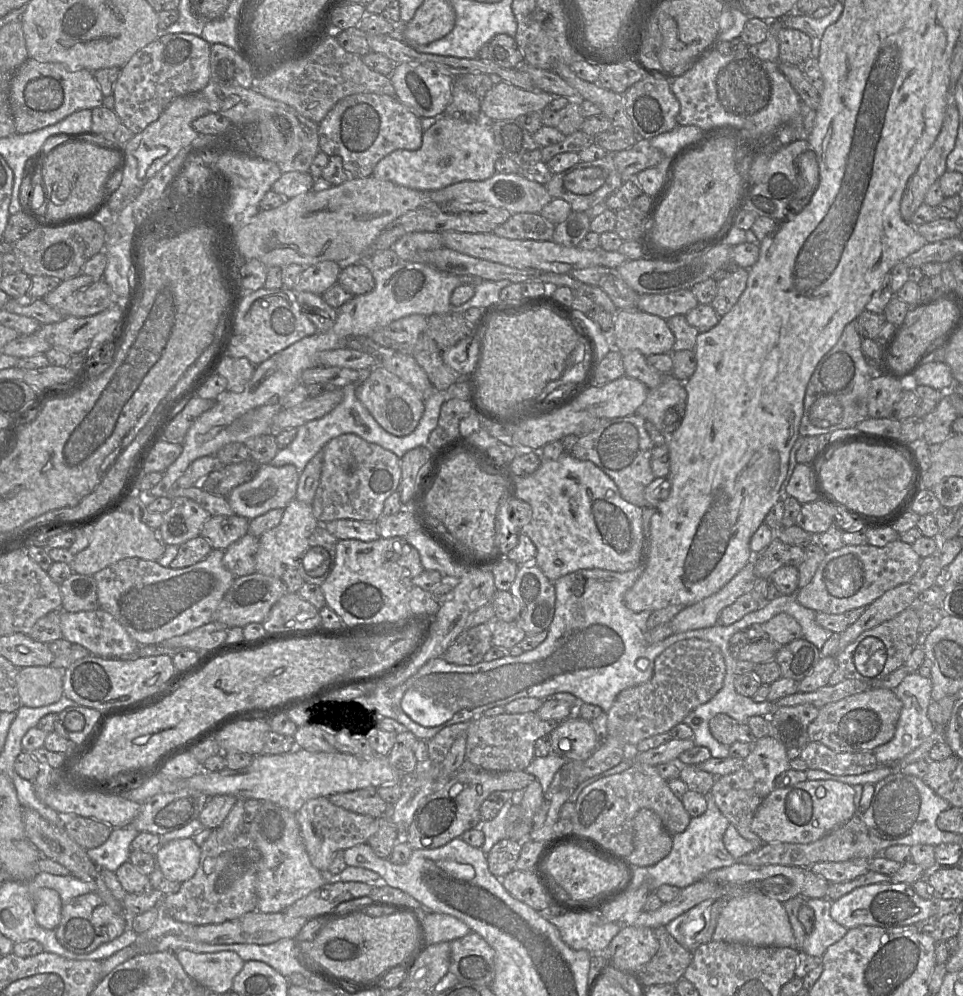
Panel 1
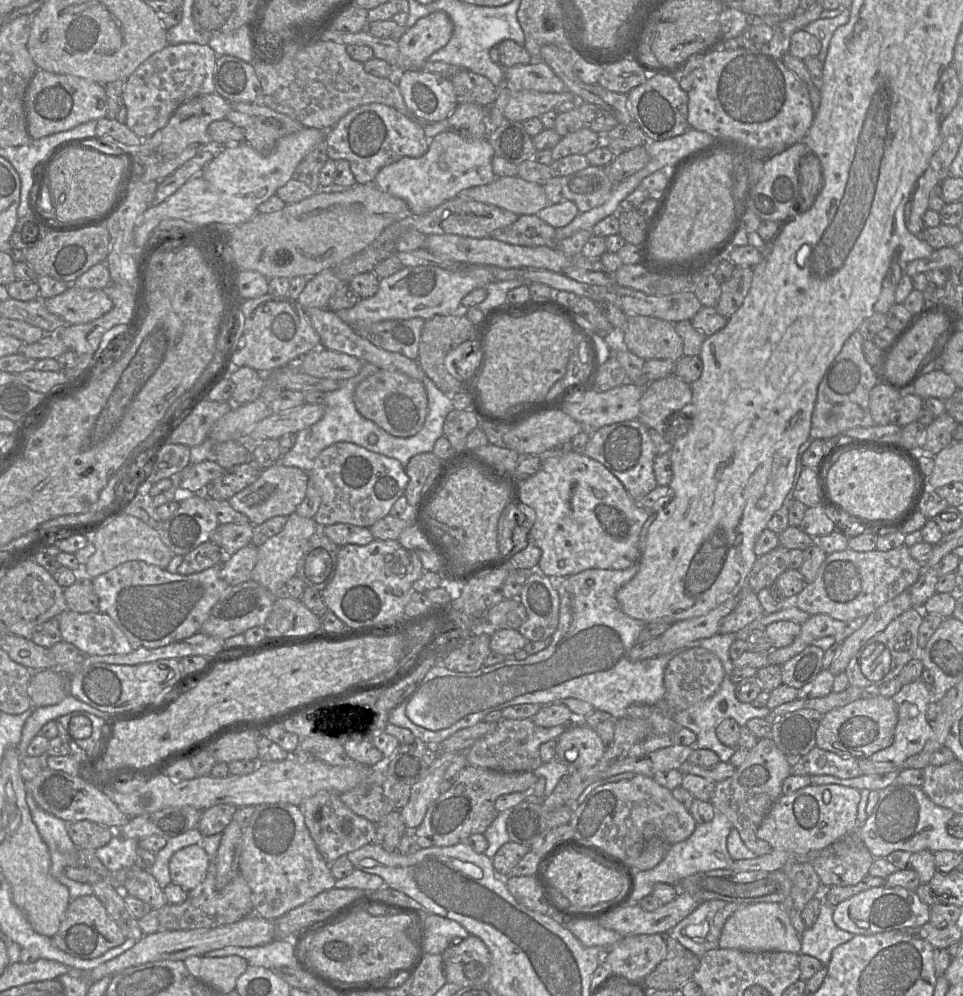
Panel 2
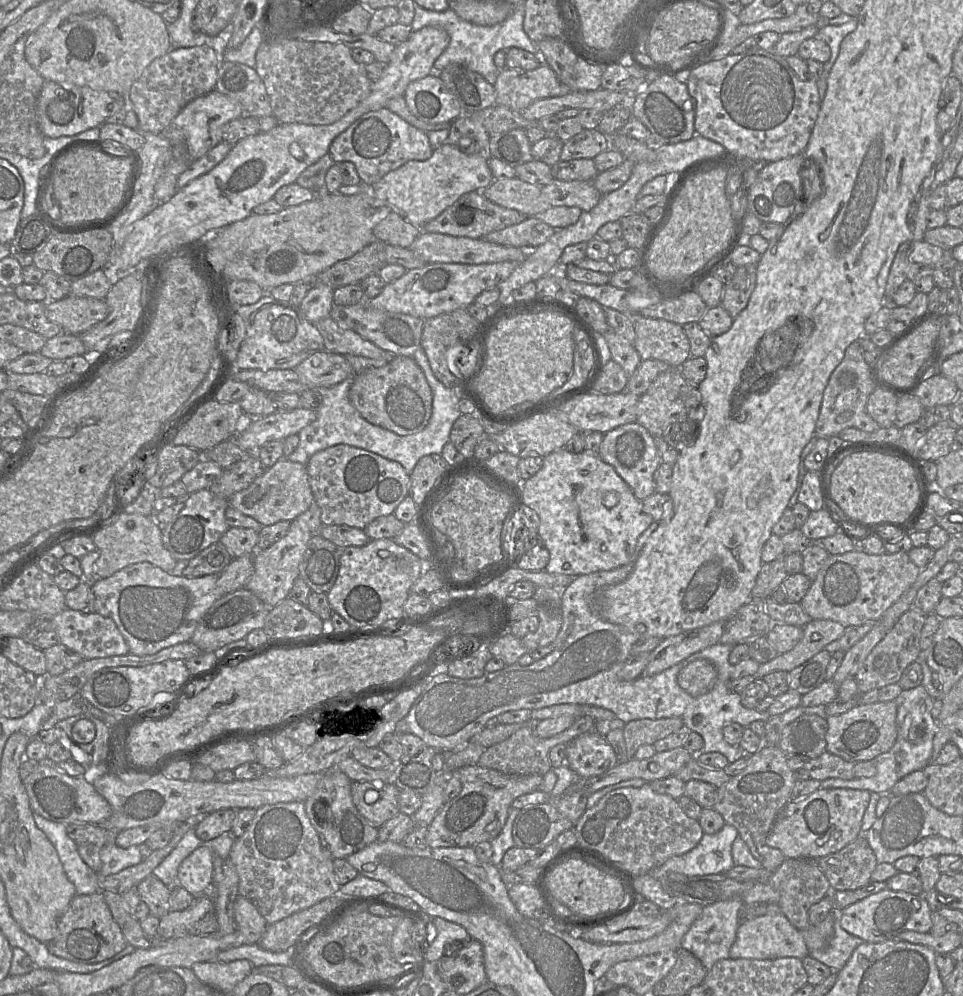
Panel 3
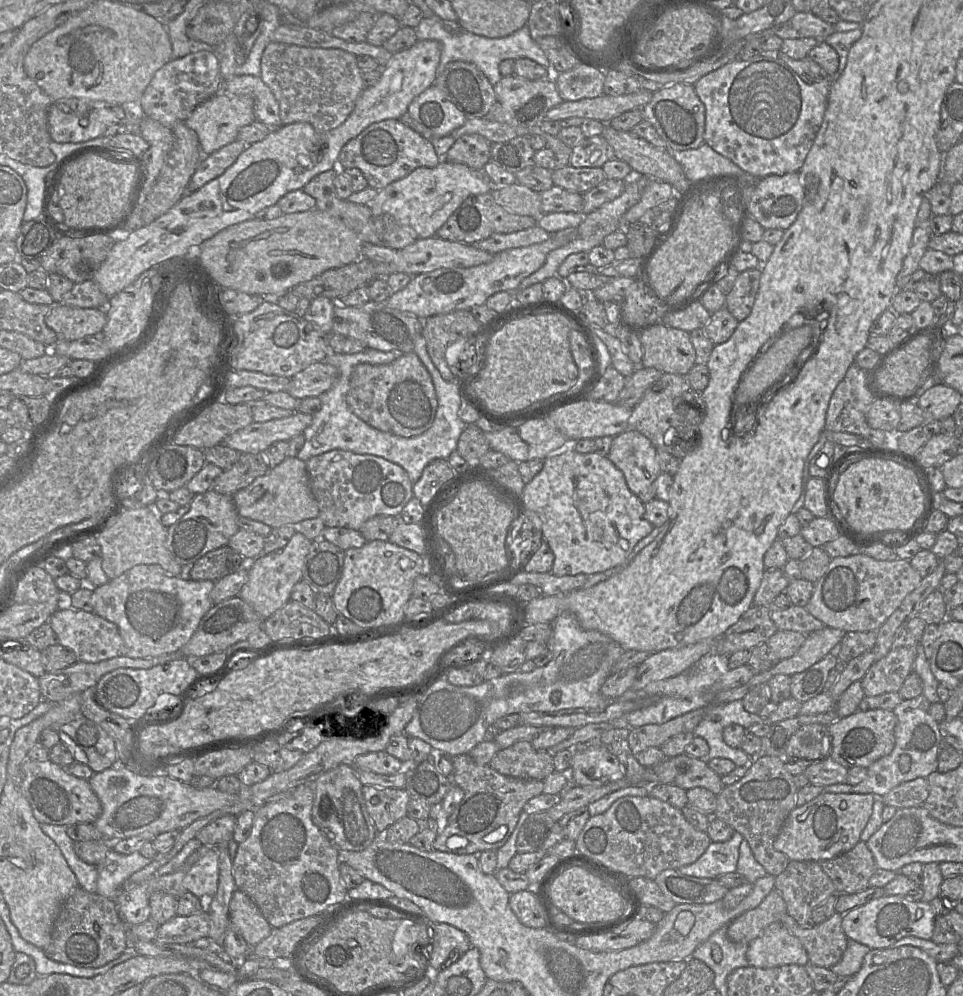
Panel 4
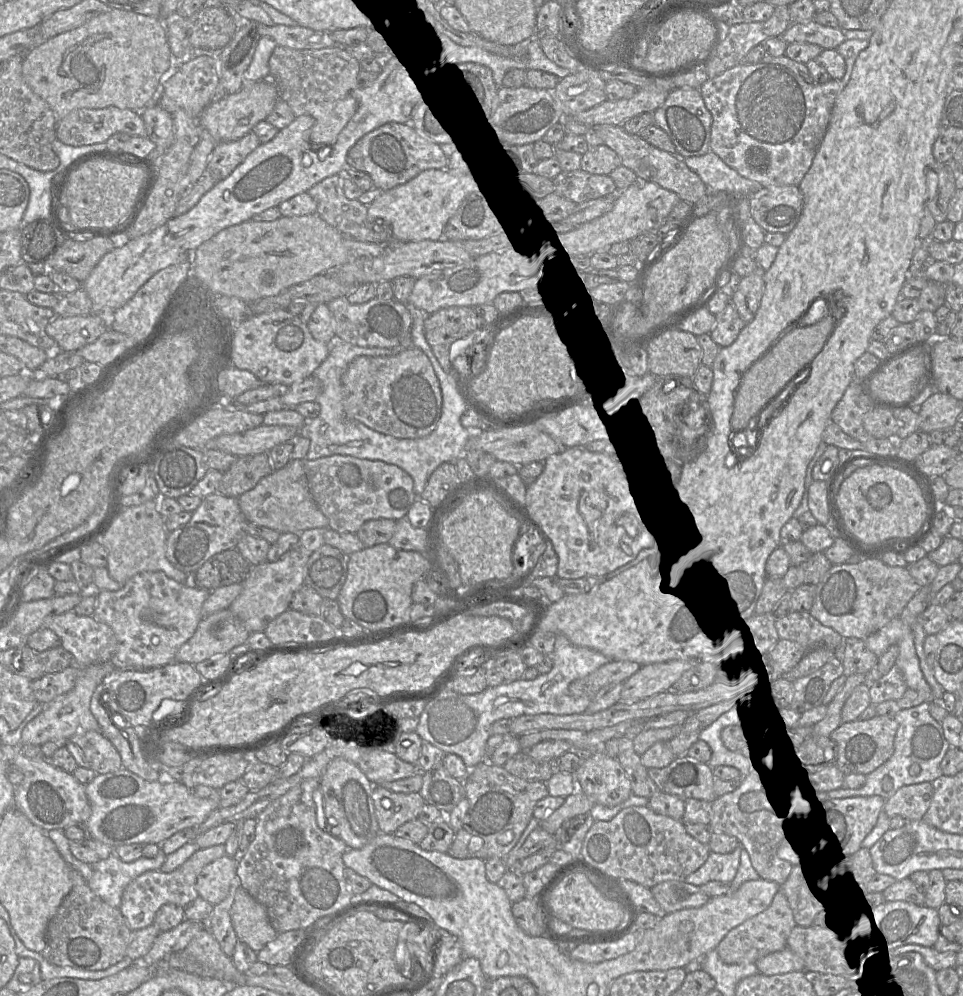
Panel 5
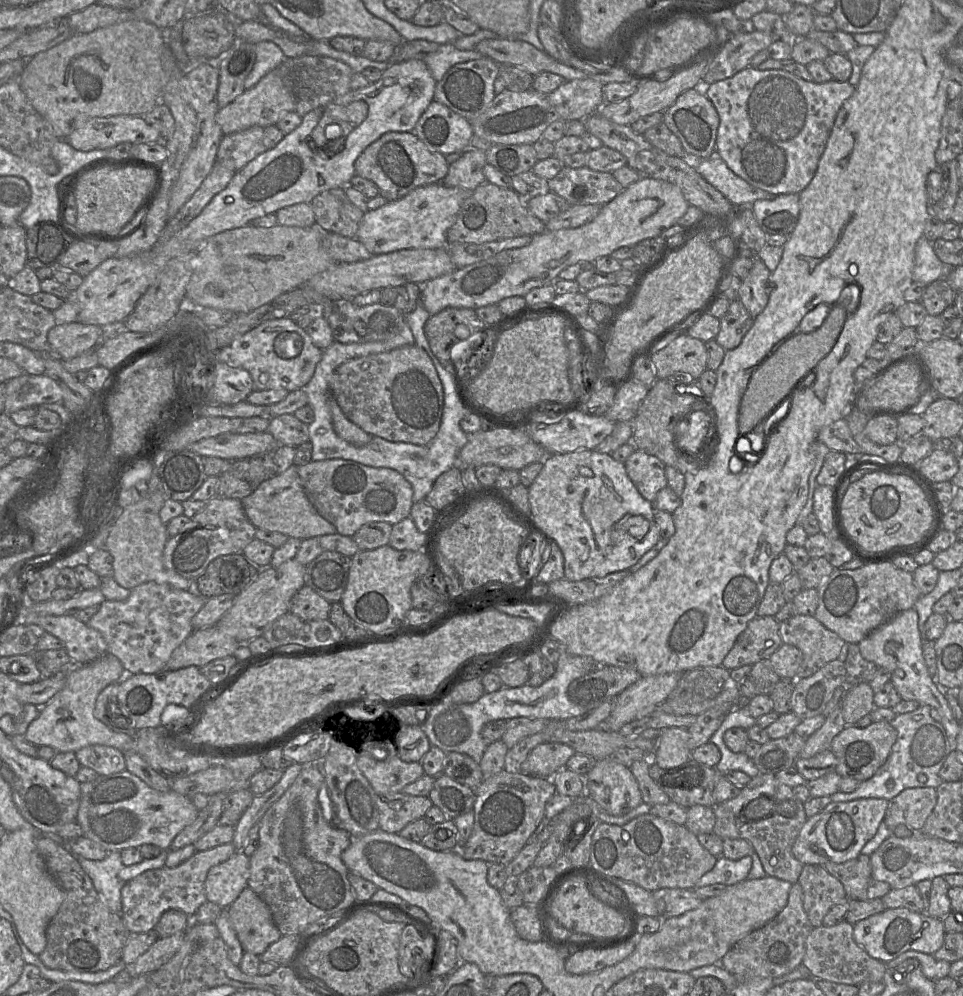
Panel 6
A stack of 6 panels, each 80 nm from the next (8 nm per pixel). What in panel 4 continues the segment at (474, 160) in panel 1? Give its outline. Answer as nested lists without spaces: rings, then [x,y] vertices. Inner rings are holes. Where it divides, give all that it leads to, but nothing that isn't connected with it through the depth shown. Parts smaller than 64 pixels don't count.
[[[442,159],[434,168],[416,168],[405,178],[379,190],[368,207],[374,216],[388,214],[402,225],[411,227],[418,238],[430,238],[436,236],[436,232],[468,197],[491,191],[492,182],[483,170],[473,170],[464,164]]]

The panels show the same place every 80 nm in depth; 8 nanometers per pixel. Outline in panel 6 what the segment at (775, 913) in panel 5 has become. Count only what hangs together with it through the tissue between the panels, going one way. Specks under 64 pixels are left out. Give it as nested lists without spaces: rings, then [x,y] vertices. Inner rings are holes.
[[[794,883],[787,905],[771,921],[739,940],[721,959],[721,966],[737,980],[753,977],[779,977],[788,974],[802,964],[806,953],[806,939],[813,930],[803,907],[803,891]]]

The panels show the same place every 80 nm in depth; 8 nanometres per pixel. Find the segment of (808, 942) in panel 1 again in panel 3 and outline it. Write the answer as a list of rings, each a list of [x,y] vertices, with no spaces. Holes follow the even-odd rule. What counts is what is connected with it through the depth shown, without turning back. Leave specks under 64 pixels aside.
[[[833,909],[834,916],[834,936],[829,946],[824,950],[812,951],[809,956],[824,963],[833,972],[841,970],[853,951],[864,941],[847,931],[840,925],[841,911]]]

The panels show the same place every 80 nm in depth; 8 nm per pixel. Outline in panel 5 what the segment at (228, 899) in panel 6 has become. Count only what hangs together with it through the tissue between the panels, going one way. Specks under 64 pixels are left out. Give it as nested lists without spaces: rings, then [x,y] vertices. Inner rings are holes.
[[[224,855],[207,864],[197,877],[198,895],[212,905],[224,900],[232,881],[237,877],[237,860]]]

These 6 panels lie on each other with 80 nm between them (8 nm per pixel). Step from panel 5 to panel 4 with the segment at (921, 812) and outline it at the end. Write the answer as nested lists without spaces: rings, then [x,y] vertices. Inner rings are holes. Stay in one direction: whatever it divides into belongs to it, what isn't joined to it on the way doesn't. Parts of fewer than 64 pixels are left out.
[[[919,777],[894,787],[881,797],[881,801],[884,806],[891,806],[897,809],[921,807],[924,805],[928,795],[927,779]]]

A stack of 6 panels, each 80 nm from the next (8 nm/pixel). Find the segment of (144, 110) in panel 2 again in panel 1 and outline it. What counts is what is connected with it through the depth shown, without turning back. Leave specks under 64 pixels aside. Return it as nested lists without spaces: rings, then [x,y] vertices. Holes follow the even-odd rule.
[[[161,33],[156,40],[137,51],[129,62],[120,68],[120,74],[113,90],[113,111],[120,121],[134,134],[140,133],[158,119],[173,99],[201,92],[211,81],[210,47],[211,45],[206,40],[194,34]]]

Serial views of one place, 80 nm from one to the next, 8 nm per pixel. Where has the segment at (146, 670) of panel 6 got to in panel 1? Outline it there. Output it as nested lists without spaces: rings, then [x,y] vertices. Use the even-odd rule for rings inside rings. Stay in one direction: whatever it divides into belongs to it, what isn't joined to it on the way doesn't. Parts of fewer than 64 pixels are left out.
[[[213,549],[200,562],[172,569],[140,558],[122,559],[94,574],[99,608],[110,613],[140,645],[159,644],[212,621],[235,576],[223,564],[224,550]]]

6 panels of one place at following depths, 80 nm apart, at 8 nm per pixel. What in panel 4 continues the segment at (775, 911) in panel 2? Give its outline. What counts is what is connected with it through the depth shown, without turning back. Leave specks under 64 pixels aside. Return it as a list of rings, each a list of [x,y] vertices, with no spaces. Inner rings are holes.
[[[774,922],[764,929],[759,937],[748,944],[746,957],[749,965],[759,968],[797,964],[805,966],[809,961],[801,941],[791,935],[781,922]]]

